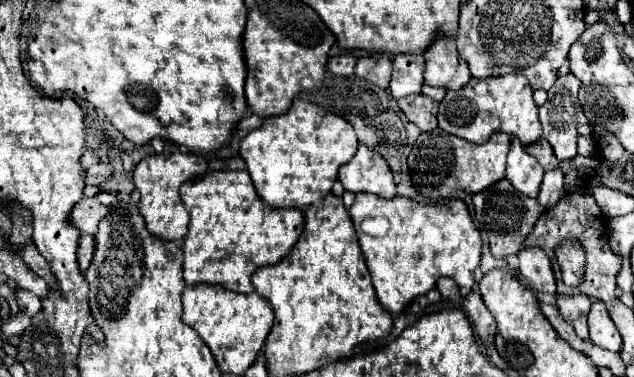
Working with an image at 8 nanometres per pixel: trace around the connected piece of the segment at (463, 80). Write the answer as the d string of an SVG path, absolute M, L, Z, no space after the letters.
M448 37L438 39L430 49L424 53L426 59L426 85L442 87L446 91L458 91L462 89L472 77L466 69L466 61L458 57L456 41L450 41Z

